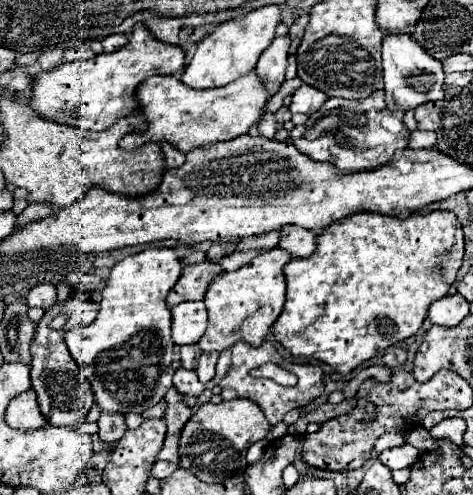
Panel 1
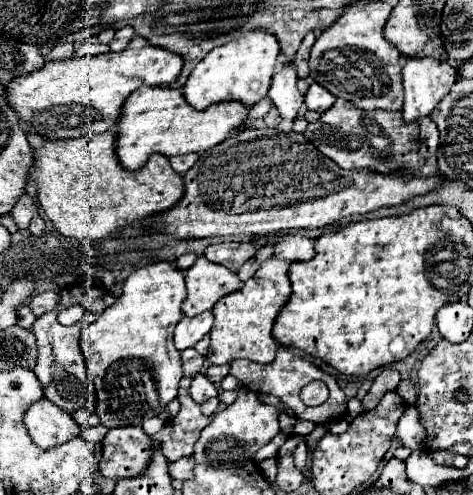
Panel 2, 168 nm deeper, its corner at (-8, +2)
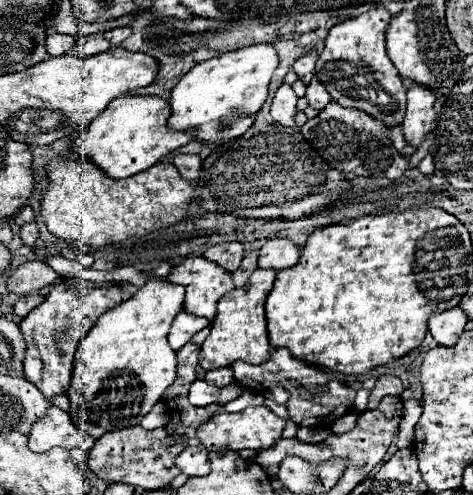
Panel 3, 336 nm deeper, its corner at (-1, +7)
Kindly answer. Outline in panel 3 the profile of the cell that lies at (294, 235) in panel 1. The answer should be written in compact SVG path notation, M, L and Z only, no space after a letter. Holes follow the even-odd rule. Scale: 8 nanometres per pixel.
M271 238L259 250L259 266L283 270L297 264L301 248L295 246L289 238Z

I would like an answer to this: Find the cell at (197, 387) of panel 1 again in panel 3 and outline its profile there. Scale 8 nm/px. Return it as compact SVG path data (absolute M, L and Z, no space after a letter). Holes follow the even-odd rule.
M195 380L189 388L189 402L193 406L207 406L217 402L219 388L213 388L211 384L205 384L205 380Z

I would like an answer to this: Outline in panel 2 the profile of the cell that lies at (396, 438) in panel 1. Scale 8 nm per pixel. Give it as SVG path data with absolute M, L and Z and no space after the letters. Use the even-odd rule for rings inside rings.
M410 405L398 423L396 437L400 439L400 443L410 449L422 449L426 441L426 433L424 433L424 427L420 425L422 423L418 421L418 411L414 405Z

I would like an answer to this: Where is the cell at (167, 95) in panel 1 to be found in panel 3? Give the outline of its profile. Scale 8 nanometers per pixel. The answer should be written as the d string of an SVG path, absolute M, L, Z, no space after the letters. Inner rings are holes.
M119 96L107 104L87 130L79 131L72 141L72 152L97 164L111 178L129 178L197 138L195 130L177 132L169 128L167 118L169 100L161 96Z

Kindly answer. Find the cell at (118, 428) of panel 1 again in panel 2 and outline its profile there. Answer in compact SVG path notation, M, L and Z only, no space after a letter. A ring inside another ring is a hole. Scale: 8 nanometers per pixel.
M140 425L110 429L102 441L100 473L108 479L144 475L152 459L154 443Z

